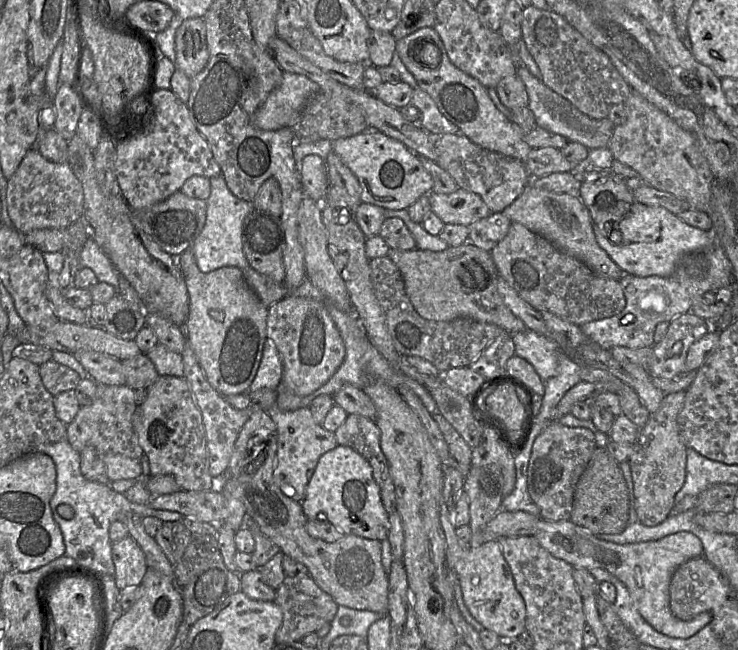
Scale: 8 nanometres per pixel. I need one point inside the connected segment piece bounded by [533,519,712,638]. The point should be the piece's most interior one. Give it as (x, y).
(646, 568)

